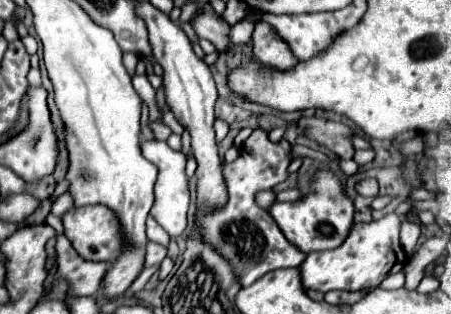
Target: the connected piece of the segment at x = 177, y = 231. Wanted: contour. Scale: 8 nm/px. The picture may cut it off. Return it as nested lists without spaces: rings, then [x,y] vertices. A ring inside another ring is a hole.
[[[141,141],[141,153],[147,157],[147,161],[151,161],[153,165],[157,165],[159,175],[157,175],[157,183],[155,183],[155,203],[153,209],[149,211],[149,215],[171,235],[171,237],[179,237],[185,227],[187,227],[187,209],[189,209],[189,183],[185,177],[185,155],[181,151],[173,151],[165,141]]]

